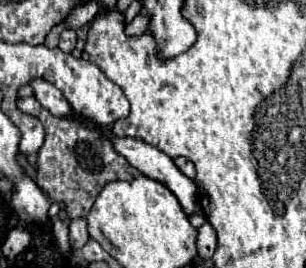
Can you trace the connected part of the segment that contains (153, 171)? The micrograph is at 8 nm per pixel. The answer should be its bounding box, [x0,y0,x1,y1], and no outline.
[105,129,201,217]

